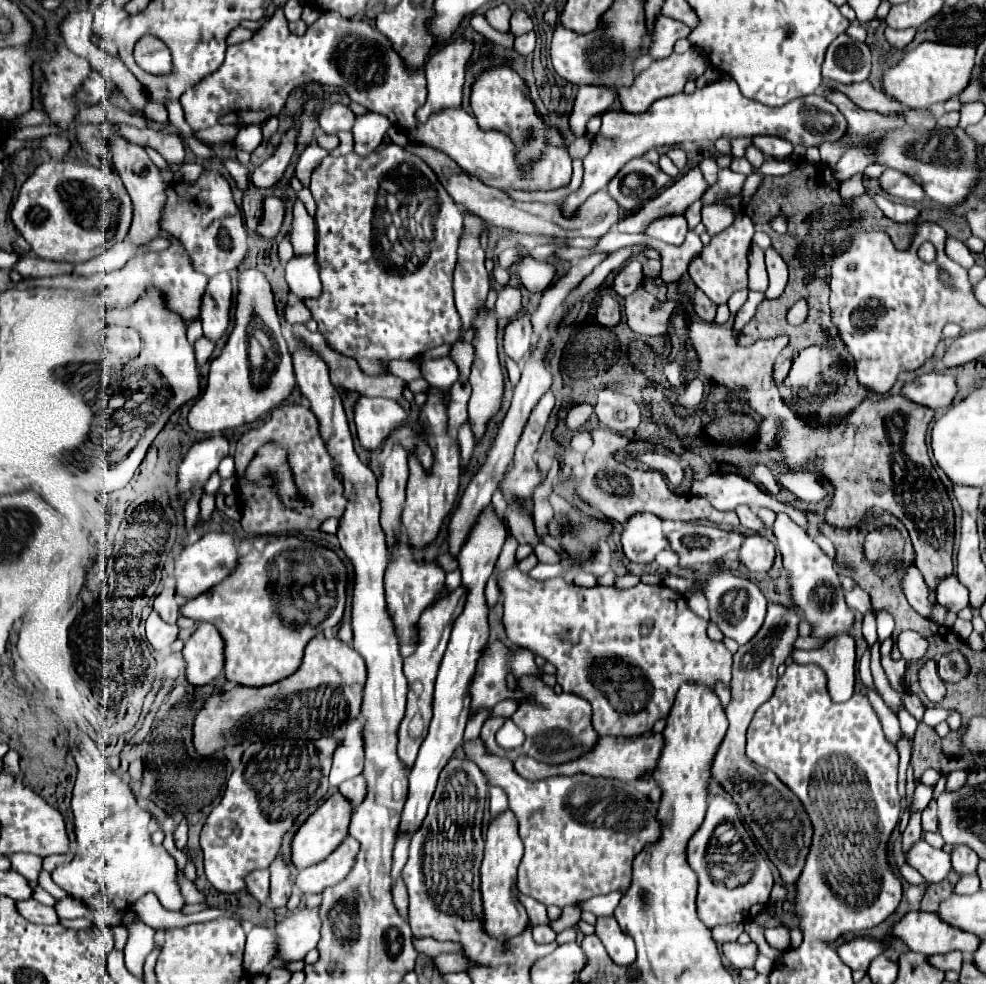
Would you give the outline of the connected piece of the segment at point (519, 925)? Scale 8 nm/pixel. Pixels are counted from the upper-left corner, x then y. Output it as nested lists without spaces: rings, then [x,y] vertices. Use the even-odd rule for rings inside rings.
[[[512,810],[502,812],[500,816],[492,818],[488,832],[486,832],[486,848],[484,848],[484,860],[480,867],[480,891],[484,900],[484,928],[486,932],[500,940],[506,942],[508,938],[520,934],[526,924],[528,916],[524,912],[524,906],[520,900],[514,898],[514,886],[516,886],[516,870],[518,870],[522,858],[522,842],[518,834],[518,822]]]

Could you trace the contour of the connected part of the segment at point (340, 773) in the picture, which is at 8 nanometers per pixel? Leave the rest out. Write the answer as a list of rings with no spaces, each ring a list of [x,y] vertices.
[[[362,722],[348,726],[342,746],[334,752],[334,764],[330,770],[330,786],[340,786],[344,780],[350,780],[362,772],[364,752],[362,752]]]

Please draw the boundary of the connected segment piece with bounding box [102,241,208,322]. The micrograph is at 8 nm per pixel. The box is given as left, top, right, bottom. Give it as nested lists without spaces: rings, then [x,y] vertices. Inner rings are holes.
[[[173,242],[166,250],[149,251],[140,256],[134,256],[128,260],[128,264],[122,270],[112,272],[112,276],[106,280],[104,278],[104,288],[102,288],[102,298],[104,298],[104,306],[106,308],[126,308],[132,306],[140,294],[144,292],[144,288],[148,286],[156,286],[164,292],[164,300],[166,306],[180,314],[186,322],[190,322],[192,318],[196,318],[200,314],[200,300],[204,294],[208,278],[204,274],[198,274],[192,264],[188,254],[184,252],[184,247],[178,242]]]

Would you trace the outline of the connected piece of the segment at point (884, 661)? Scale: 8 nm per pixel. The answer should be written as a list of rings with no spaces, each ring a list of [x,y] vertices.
[[[882,656],[882,658],[880,658],[880,664],[882,664],[882,668],[884,668],[884,672],[886,672],[888,680],[890,680],[890,684],[892,684],[896,690],[904,690],[904,688],[902,688],[904,664],[894,662],[890,656]]]

